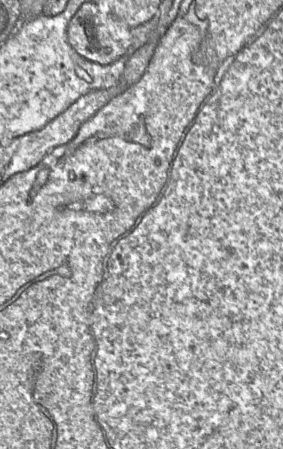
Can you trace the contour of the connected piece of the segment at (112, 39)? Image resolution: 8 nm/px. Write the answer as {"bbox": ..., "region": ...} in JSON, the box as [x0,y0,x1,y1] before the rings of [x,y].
{"bbox":[67,1,132,65],"region":[[[88,1],[79,7],[69,21],[67,38],[71,47],[83,58],[108,65],[127,52],[132,42],[132,32],[125,22],[104,12],[92,1]]]}

